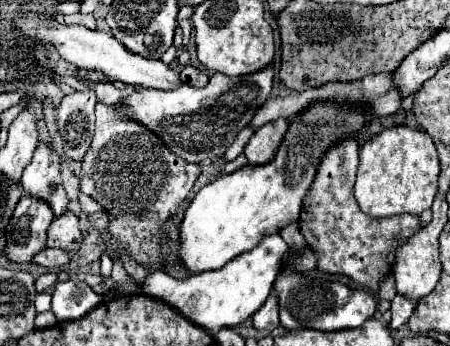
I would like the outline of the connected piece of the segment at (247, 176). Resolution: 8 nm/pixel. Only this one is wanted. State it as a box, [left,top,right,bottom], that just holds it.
[179,100,371,272]

